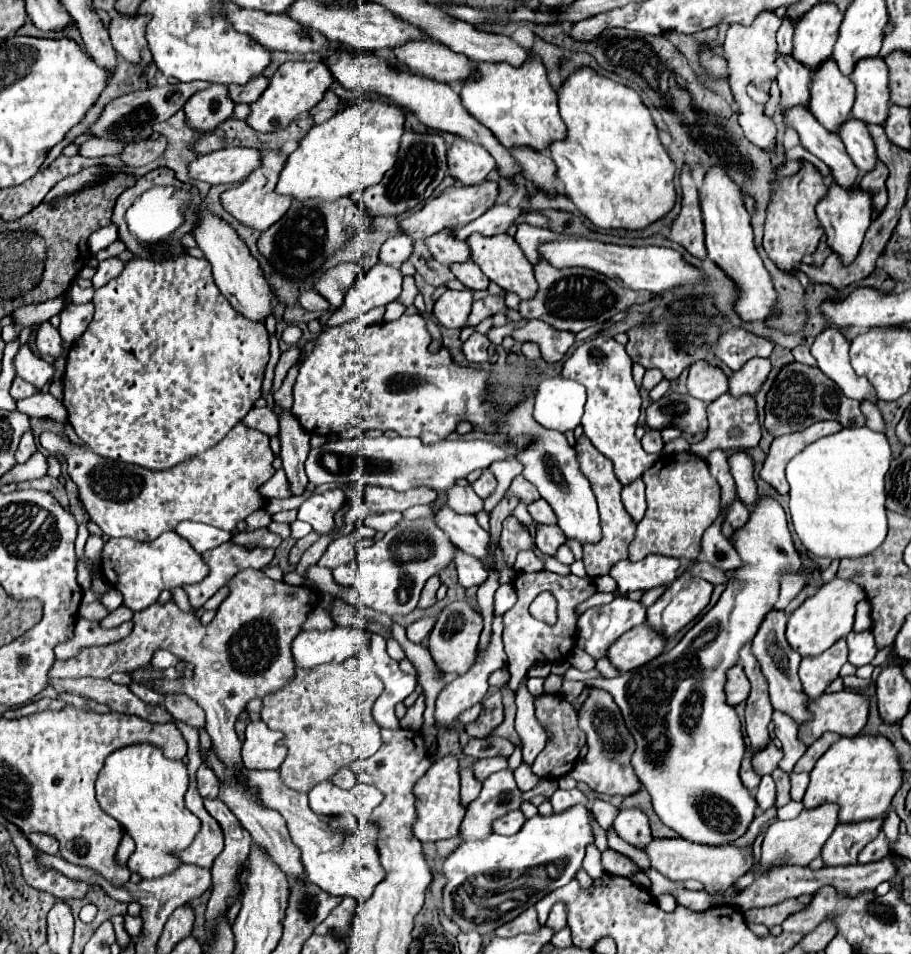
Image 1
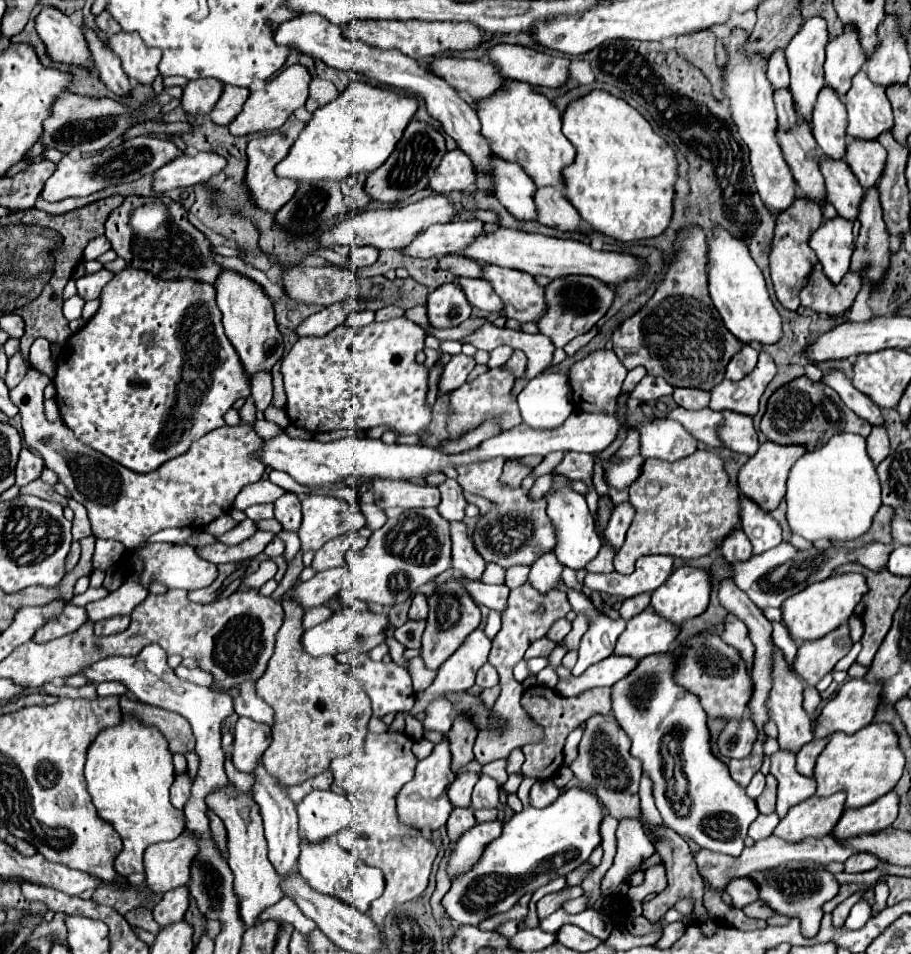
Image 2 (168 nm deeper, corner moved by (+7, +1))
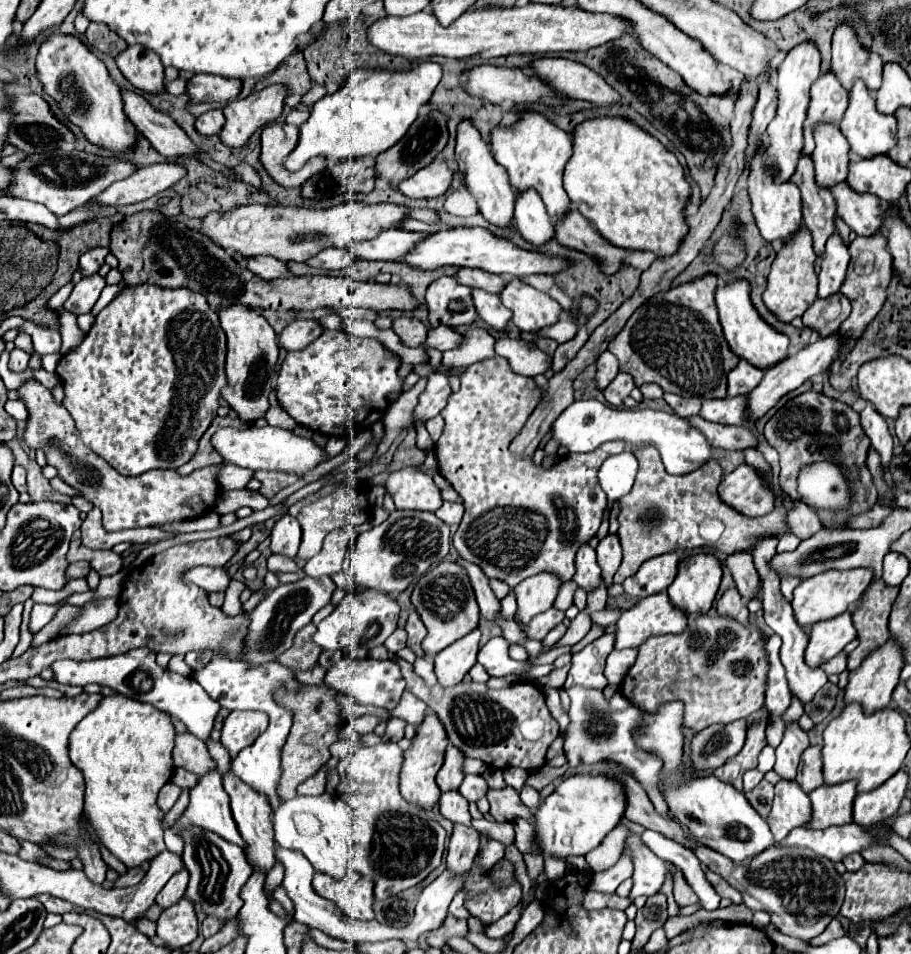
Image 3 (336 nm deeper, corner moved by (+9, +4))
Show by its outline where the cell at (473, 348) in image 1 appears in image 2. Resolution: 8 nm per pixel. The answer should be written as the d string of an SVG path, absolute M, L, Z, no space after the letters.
M465 353L453 355L451 361L445 365L445 373L439 385L439 395L459 389L467 381L467 375L473 371L473 367L475 367L475 357L469 357Z

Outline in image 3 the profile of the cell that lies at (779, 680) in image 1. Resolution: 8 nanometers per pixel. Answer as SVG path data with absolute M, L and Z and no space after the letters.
M789 724L783 736L783 742L777 746L777 762L773 770L783 778L783 780L795 780L797 776L797 766L801 760L803 750L809 748L809 738L807 732L799 728L799 724Z

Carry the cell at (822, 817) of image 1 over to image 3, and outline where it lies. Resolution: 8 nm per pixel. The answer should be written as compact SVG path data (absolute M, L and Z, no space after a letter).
M847 780L841 784L823 784L811 792L813 822L809 828L829 828L853 822L853 800L857 794L857 782Z

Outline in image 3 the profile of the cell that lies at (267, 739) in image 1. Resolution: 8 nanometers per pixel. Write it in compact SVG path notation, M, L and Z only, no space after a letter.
M233 710L221 728L221 744L231 756L241 752L245 746L253 744L259 734L267 730L269 718L265 712L239 712Z

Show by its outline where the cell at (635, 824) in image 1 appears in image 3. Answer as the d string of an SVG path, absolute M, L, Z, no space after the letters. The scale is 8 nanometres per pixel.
M637 834L629 836L625 854L631 854L633 862L635 862L631 900L637 896L647 896L647 898L655 896L665 882L665 874L667 874L665 862L661 858L657 858L651 850L645 850L645 846L641 846L641 840Z

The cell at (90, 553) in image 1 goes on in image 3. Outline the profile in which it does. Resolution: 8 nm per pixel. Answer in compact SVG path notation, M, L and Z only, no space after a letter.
M35 604L31 610L31 620L29 620L29 632L37 634L45 624L51 622L51 618L55 616L55 612L59 610L59 606L51 606L51 604Z

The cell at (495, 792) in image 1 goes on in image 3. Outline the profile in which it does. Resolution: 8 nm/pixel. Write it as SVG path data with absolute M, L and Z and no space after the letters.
M469 774L463 778L461 786L459 786L459 792L469 800L469 802L477 802L479 798L483 798L487 794L489 786L485 782L483 776L475 776L475 774Z

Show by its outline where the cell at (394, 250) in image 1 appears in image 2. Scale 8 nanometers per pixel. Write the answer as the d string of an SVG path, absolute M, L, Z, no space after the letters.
M355 247L351 251L351 259L353 259L355 267L359 267L359 269L373 265L377 261L377 257L379 257L379 249L375 249L375 247L363 247L363 249Z

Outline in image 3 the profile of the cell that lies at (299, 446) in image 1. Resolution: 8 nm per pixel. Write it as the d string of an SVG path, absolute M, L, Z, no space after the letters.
M289 514L283 516L271 532L271 554L283 554L295 558L299 542L301 542L301 528L297 520L291 518Z

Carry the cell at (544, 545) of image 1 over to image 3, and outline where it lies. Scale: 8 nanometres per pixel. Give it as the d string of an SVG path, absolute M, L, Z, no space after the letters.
M535 574L521 582L515 590L517 598L517 622L529 624L529 620L545 610L549 610L559 592L559 582L551 574Z

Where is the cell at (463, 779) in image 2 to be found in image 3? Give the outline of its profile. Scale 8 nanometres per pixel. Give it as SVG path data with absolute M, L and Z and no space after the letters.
M445 792L439 800L443 818L451 820L453 824L465 824L471 826L471 814L467 810L467 800L459 792Z

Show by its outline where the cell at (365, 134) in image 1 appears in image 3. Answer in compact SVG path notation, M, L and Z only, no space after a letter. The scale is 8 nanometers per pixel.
M431 60L419 62L417 66L413 66L409 70L381 70L381 68L357 68L357 70L353 70L351 76L347 78L347 82L335 94L327 94L325 98L321 98L313 106L309 120L305 124L301 124L301 128L299 128L301 130L299 144L293 150L293 154L289 154L291 158L285 160L285 168L287 170L299 170L313 156L325 156L331 162L345 160L345 158L379 156L381 152L385 152L387 148L391 148L393 144L397 144L405 136L409 126L417 120L419 108L429 102L439 80L441 80L441 66L431 62Z

